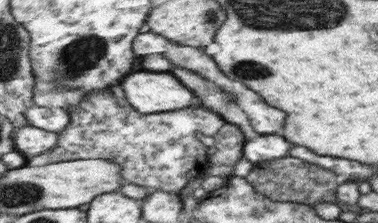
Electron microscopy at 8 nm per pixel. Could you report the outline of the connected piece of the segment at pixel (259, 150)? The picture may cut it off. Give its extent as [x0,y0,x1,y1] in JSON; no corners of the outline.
[243,135,293,165]

